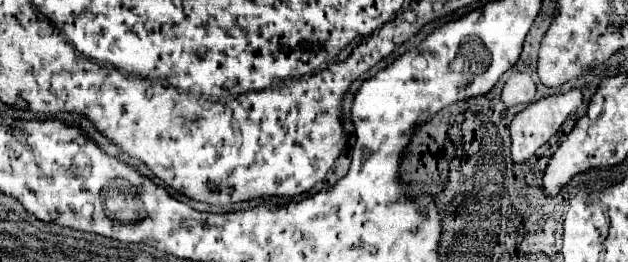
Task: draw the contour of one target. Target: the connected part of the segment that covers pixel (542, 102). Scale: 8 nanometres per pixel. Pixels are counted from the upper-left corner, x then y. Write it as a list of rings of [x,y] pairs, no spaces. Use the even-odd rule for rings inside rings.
[[[572,88],[564,94],[556,94],[556,96],[548,96],[548,98],[540,98],[540,100],[532,100],[524,110],[520,110],[512,124],[510,124],[510,136],[512,136],[512,158],[514,162],[524,162],[530,156],[536,154],[536,150],[546,144],[562,126],[562,122],[574,114],[582,104],[582,92],[578,88]]]

